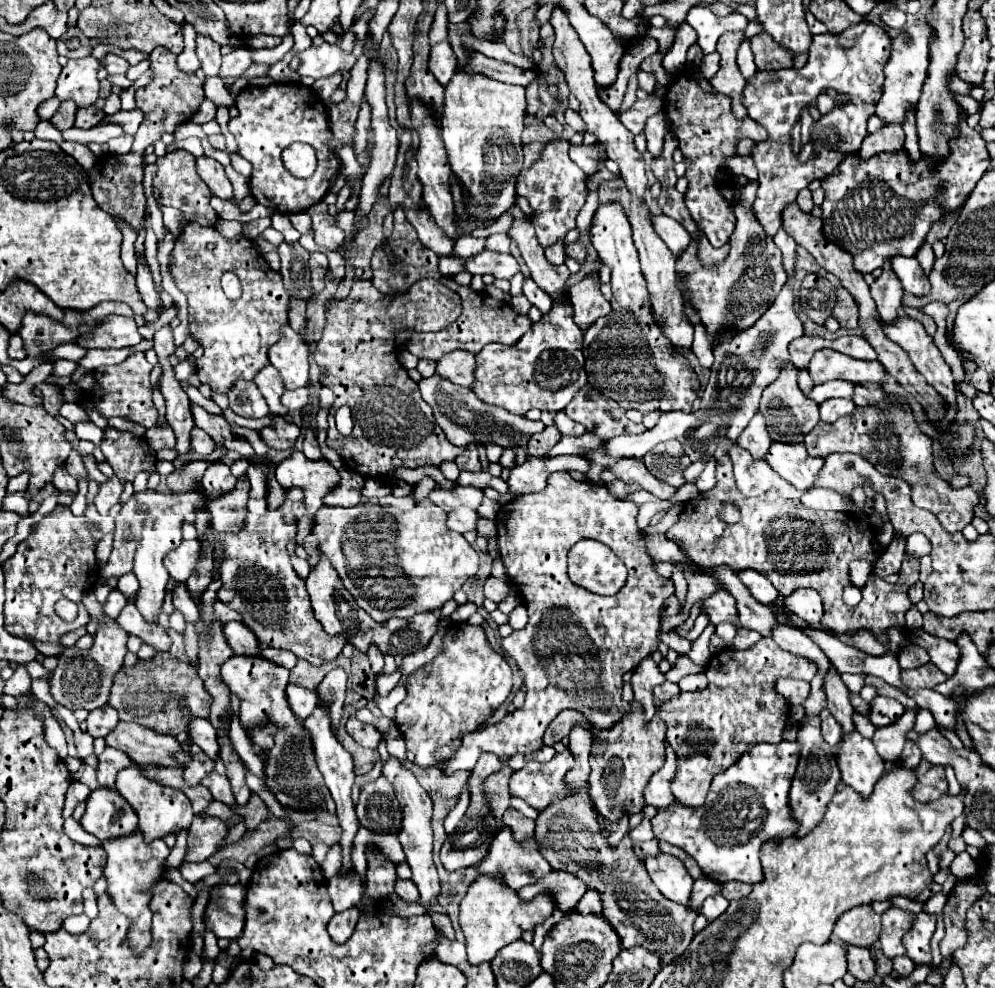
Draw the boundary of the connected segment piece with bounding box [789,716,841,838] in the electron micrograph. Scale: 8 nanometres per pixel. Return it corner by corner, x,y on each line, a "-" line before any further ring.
819,716
809,718
809,720
799,728
797,742
801,744
803,752
801,752
799,768
797,768
795,776
793,776
791,790
789,790
789,806
791,806
791,816
795,816
795,822
799,824
799,828
797,828
797,832
795,832
795,838
801,838
801,836
807,836
809,830
823,818
829,800
831,800
833,794
837,792
841,774
839,774
837,762
835,762
835,758
833,758
831,746
829,746
829,744
823,740
823,736
821,736
821,718
819,718

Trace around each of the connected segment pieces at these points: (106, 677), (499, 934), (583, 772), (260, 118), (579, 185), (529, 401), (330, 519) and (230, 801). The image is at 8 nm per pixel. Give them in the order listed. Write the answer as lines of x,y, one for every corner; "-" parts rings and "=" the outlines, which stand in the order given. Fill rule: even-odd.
87,590
87,594
83,596
83,604
93,618
103,620
103,626
95,634
93,646
87,652
75,652
73,648
61,652
55,674
51,676
51,684
49,684
49,692
51,692
53,700
57,704
69,708
71,712
75,712
79,708
95,710
95,708
101,708
101,706
107,704
109,690
111,690
111,684
113,684
113,676
117,674
117,670
121,670
123,656
127,654
127,648
125,648
127,632
121,630
121,626
115,620
109,620
103,614
103,606
101,606
101,602
97,602
97,598
93,598
91,590
-
75,654
79,654
79,656
75,656
-
75,658
77,658
77,664
75,664
-
85,660
91,660
93,664
83,664
=
477,876
469,886
465,898
461,900
459,912
459,926
465,934
465,944
469,952
471,964
491,962
495,954
521,938
523,932
531,932
539,922
549,918
555,912
555,902
549,894
539,894
531,902
523,902
511,888
501,884
501,878
491,876
=
573,728
569,734
569,752
575,758
575,766
567,772
567,794
561,800
551,802
537,818
535,842
541,856
549,862
551,870
565,870
585,882
589,890
595,890
603,902
603,918
613,926
623,942
623,948
645,946
661,954
661,966
671,962
675,956
685,952
693,940
693,920
697,914
685,910
675,902
667,900
651,882
645,864
635,856
631,836
625,834
619,846
607,846
603,830
599,830
597,812
587,794
589,778
589,752
591,732
585,728
-
635,916
649,916
649,920
635,920
=
269,84
265,88
247,86
235,98
239,114
229,120
229,132
239,142
239,154
253,164
251,194
253,198
273,208
275,212
305,212
321,202
329,192
329,182
341,174
341,160
331,150
331,130
327,124
327,108
317,98
315,90
295,84
-
293,142
307,142
317,152
317,170
309,178
295,178
281,160
281,152
=
567,140
549,142
545,150
539,154
539,160
527,170
523,170
517,178
517,194
527,198
529,204
535,208
533,226
543,248
565,238
565,234
577,226
575,218
587,200
587,174
575,162
571,162
567,150
-
553,198
559,198
557,208
553,204
=
555,302
551,312
545,314
539,322
531,326
531,330
515,344
515,346
503,346
503,344
487,344
475,358
475,380
473,380
473,392
487,404
503,406
509,412
515,414
527,414
531,408
547,410
547,412
559,412
565,410
565,406
573,400
573,396
585,386
587,376
583,368
583,332
573,322
573,308
569,304
=
429,498
415,504
413,510
389,510
375,504
359,504
353,508
339,508
339,506
321,506
315,514
315,524
309,532
309,536
303,540
303,548
309,554
309,566
317,566
319,556
327,556
337,570
337,576
341,578
341,584
349,594
355,598
355,602
375,620
385,622
391,616
399,618
411,618
419,612
439,610
447,600
453,598
453,594
471,578
477,574
479,568
479,554
473,550
473,546
461,536
451,532
445,526
447,514
435,506
=
213,770
207,778
203,778
201,784
211,792
213,800
219,800
219,802
223,802
223,804
227,804
227,806
237,806
235,796
233,796
231,786
229,786
229,780
227,780
225,776
221,776
221,774
217,774
217,772

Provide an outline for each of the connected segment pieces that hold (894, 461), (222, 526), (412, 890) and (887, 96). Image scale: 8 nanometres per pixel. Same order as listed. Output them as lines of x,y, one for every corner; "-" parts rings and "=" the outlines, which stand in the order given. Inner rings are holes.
887,394
887,398
891,400
887,410
881,410
879,406
865,406
857,408
855,414
839,418
835,424
819,422
805,438
807,452
823,458
835,452
853,452
867,458
879,472
905,478
911,486
911,498
913,502
919,502
919,508
933,512
949,532
961,532
975,518
973,512
979,504
979,492
971,486
955,490
935,472
931,438
921,432
907,400
893,394
=
237,478
235,490
225,494
217,502
209,502
209,512
213,516
213,528
217,532
235,532
243,528
245,514
247,514
247,496
249,496
249,482
=
398,878
395,886
395,893
405,901
416,902
420,897
418,889
412,880
=
909,26
907,30
899,32
891,40
891,58
887,60
883,96
881,96
881,100
877,102
877,108
875,108
875,116
879,116
885,126
903,124
903,114
907,114
907,106
917,106
921,86
927,78
931,34
933,34
933,30
929,26

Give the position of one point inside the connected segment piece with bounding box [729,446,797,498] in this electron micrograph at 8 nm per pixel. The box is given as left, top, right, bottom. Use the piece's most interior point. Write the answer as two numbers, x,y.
754,477

